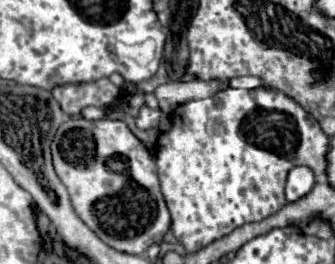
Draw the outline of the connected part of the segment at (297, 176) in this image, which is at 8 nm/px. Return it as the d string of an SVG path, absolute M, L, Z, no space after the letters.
M294 167L288 173L288 181L286 181L286 201L294 203L300 197L308 195L312 191L314 183L316 183L316 179L308 167Z

